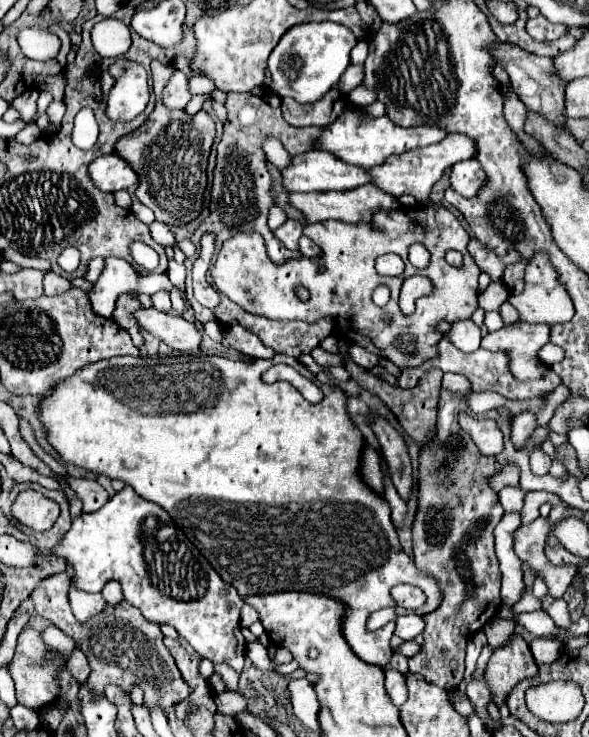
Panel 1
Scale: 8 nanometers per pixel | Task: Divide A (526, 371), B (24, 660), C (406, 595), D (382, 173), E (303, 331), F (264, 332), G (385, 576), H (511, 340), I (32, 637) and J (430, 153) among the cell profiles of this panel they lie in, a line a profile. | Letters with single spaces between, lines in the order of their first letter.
A H
B I
C
D J
E F
G

